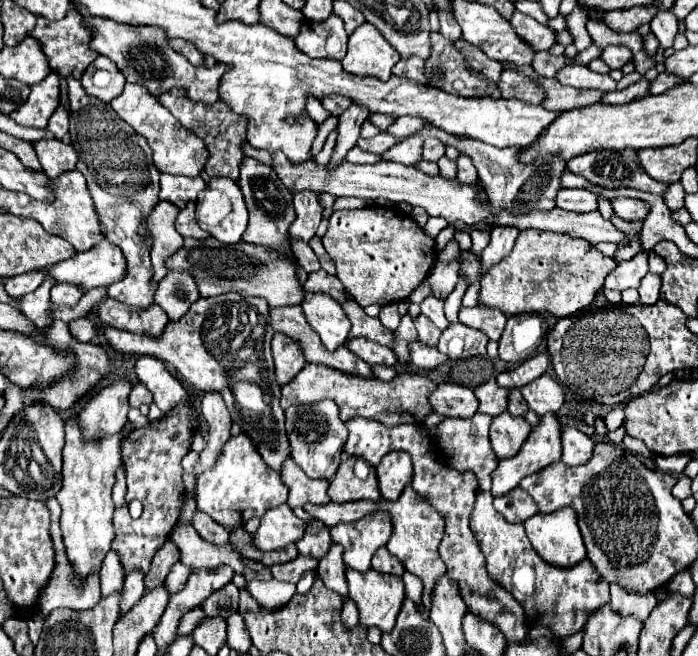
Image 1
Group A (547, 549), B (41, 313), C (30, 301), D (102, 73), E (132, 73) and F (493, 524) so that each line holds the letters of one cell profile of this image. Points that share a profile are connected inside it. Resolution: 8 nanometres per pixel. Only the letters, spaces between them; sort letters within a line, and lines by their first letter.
A
B C
D
E
F

